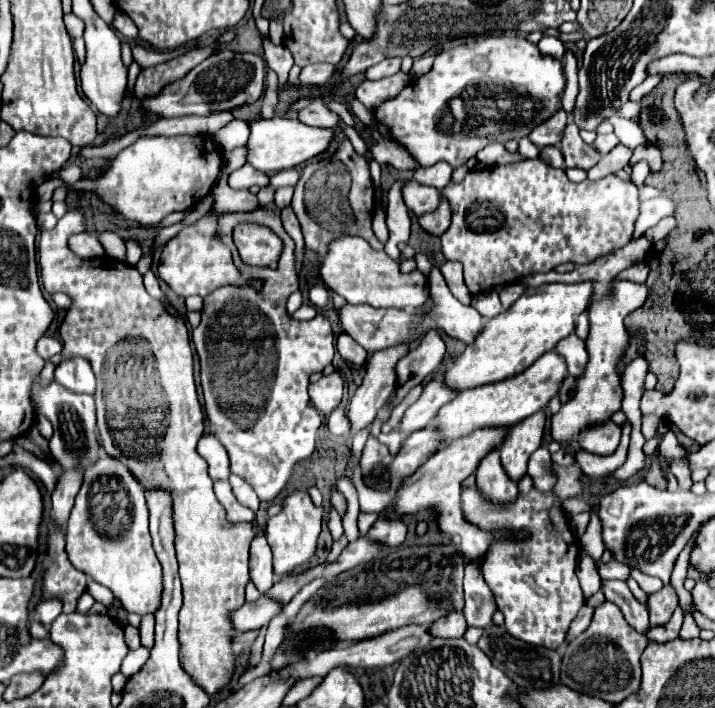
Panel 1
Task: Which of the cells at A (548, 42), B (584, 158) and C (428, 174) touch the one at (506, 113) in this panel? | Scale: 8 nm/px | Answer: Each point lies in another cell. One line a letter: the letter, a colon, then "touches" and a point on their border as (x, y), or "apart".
A: touches (547, 54)
B: apart
C: touches (440, 161)

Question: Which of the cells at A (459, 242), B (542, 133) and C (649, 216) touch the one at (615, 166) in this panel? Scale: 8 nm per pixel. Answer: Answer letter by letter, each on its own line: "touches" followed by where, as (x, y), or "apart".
A: touches (601, 178)
B: apart
C: apart

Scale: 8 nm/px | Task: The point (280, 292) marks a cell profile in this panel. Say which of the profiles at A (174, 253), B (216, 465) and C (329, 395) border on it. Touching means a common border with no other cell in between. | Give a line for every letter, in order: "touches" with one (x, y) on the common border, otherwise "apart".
A: touches (237, 267)
B: touches (225, 450)
C: touches (313, 404)

